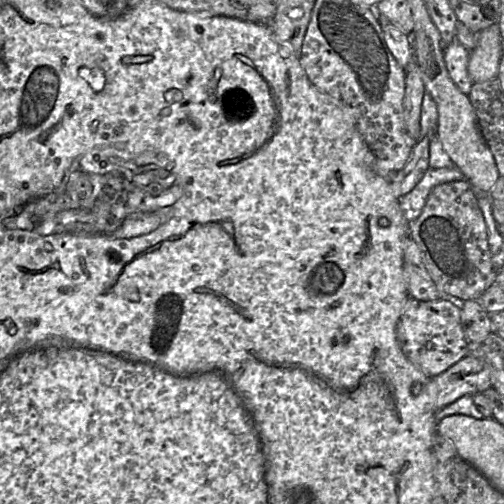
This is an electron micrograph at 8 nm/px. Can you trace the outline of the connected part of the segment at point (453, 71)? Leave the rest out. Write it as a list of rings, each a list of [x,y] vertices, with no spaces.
[[[457,39],[444,48],[444,60],[450,78],[458,89],[468,96],[474,82],[468,74],[470,52]]]

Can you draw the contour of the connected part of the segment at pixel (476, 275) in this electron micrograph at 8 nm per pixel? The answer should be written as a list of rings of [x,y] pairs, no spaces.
[[[467,180],[434,187],[421,214],[409,222],[408,236],[418,245],[423,263],[441,294],[463,301],[477,300],[496,281],[488,246],[487,227],[477,197]]]

